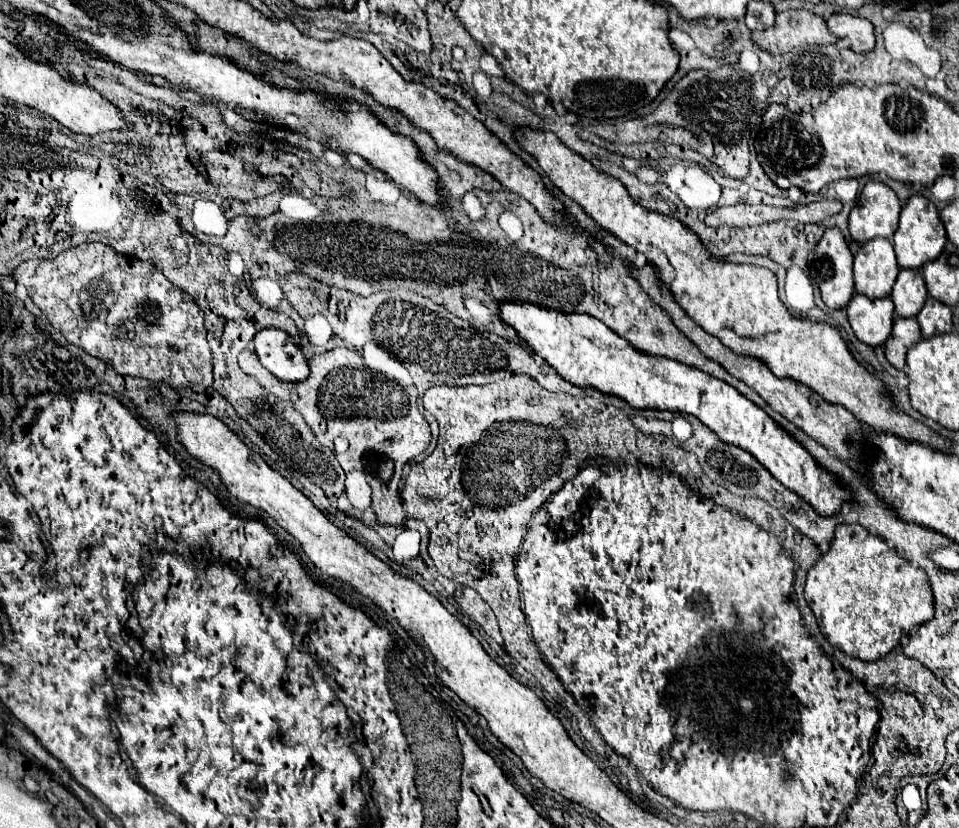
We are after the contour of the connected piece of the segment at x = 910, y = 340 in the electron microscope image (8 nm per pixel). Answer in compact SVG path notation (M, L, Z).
M899 318L893 320L893 332L885 340L885 356L887 360L897 368L903 370L905 366L905 354L909 346L917 344L921 340L921 328L915 318Z

